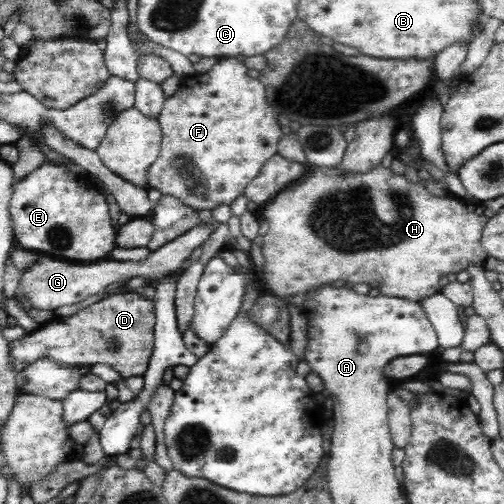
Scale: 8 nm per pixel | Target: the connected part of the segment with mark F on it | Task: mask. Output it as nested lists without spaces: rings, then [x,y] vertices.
[[[226,57],[218,59],[217,63],[206,73],[194,74],[193,76],[185,76],[177,89],[170,97],[165,98],[163,108],[158,116],[157,121],[161,125],[162,142],[161,150],[158,159],[147,170],[147,190],[150,189],[160,191],[162,195],[172,196],[180,200],[186,206],[194,208],[196,211],[210,210],[217,208],[220,205],[230,205],[233,200],[239,196],[243,196],[246,186],[258,177],[262,166],[272,156],[277,154],[278,142],[283,136],[281,125],[278,123],[278,114],[269,105],[265,95],[265,85],[260,80],[252,78],[248,75],[248,68],[243,63],[240,63],[236,57]]]

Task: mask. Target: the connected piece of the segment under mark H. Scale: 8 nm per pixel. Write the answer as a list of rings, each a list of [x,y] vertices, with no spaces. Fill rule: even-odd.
[[[381,165],[366,173],[348,174],[342,178],[336,170],[320,170],[310,166],[306,178],[284,189],[264,208],[264,218],[270,226],[263,236],[261,250],[264,256],[266,286],[276,297],[286,298],[310,291],[310,286],[323,286],[326,282],[348,280],[378,288],[384,296],[406,297],[422,301],[439,293],[440,274],[459,273],[470,266],[483,266],[489,253],[482,245],[481,232],[488,218],[468,212],[458,198],[438,197],[420,181],[412,184],[403,175],[392,173]]]

